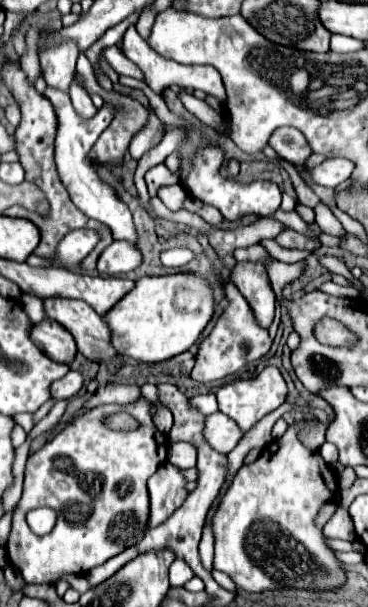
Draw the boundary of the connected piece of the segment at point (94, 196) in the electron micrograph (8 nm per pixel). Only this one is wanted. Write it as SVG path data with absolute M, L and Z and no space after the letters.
M47 89L45 97L55 105L57 117L59 117L59 129L57 129L57 141L55 141L55 163L57 163L57 171L59 177L63 181L63 185L67 187L71 201L77 205L77 209L81 209L87 217L97 219L101 223L105 223L111 231L113 231L113 239L117 241L127 241L131 245L139 245L139 237L137 237L137 229L133 223L133 215L129 211L129 207L119 199L117 191L99 177L95 165L89 159L89 151L95 145L97 137L103 133L103 129L109 127L109 123L115 117L115 107L111 103L103 103L103 107L97 111L97 115L91 121L79 121L79 117L75 117L75 109L71 105L69 95L59 93L57 89Z

